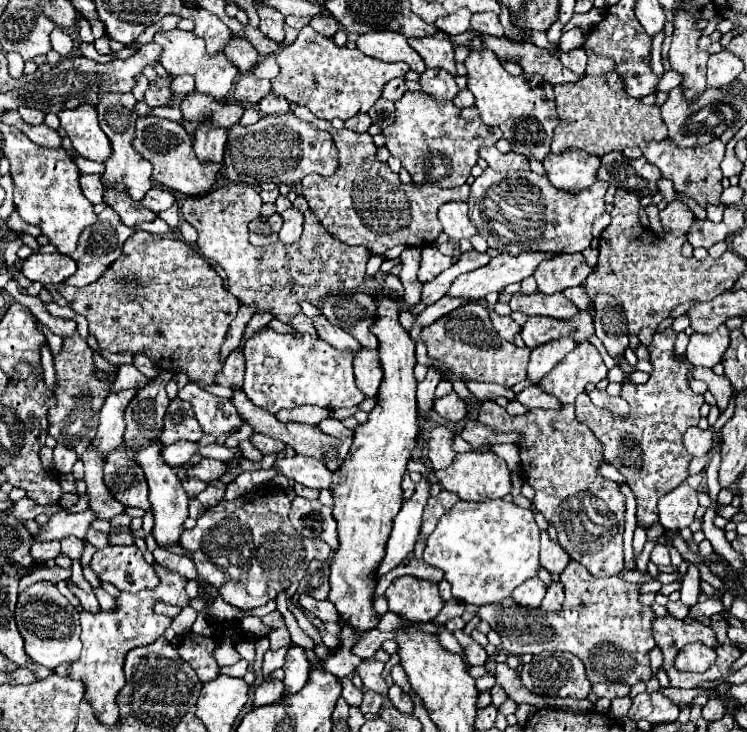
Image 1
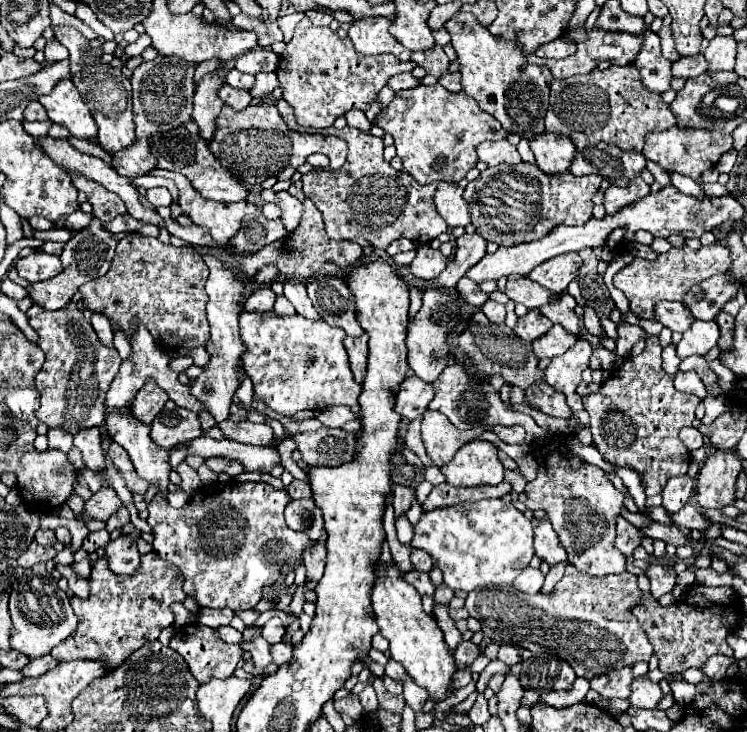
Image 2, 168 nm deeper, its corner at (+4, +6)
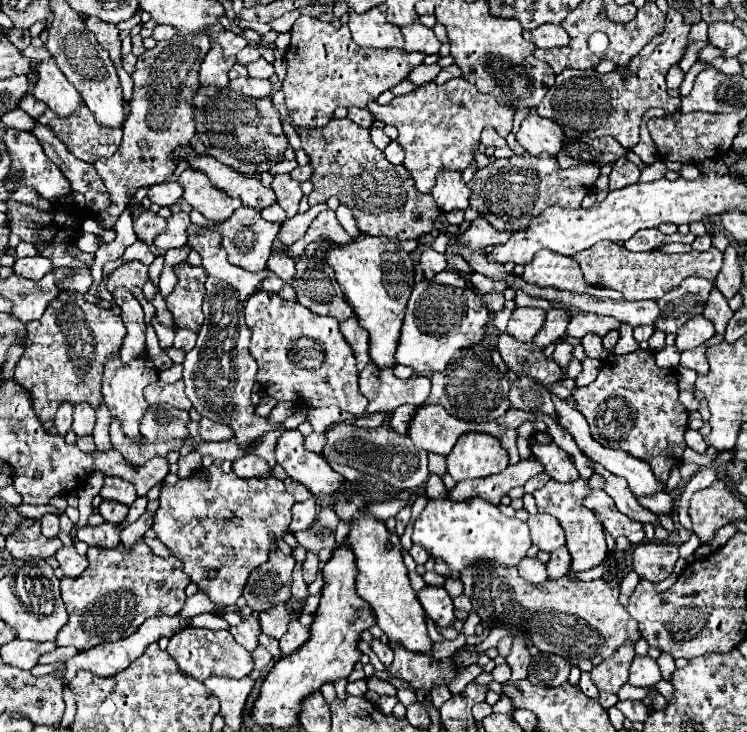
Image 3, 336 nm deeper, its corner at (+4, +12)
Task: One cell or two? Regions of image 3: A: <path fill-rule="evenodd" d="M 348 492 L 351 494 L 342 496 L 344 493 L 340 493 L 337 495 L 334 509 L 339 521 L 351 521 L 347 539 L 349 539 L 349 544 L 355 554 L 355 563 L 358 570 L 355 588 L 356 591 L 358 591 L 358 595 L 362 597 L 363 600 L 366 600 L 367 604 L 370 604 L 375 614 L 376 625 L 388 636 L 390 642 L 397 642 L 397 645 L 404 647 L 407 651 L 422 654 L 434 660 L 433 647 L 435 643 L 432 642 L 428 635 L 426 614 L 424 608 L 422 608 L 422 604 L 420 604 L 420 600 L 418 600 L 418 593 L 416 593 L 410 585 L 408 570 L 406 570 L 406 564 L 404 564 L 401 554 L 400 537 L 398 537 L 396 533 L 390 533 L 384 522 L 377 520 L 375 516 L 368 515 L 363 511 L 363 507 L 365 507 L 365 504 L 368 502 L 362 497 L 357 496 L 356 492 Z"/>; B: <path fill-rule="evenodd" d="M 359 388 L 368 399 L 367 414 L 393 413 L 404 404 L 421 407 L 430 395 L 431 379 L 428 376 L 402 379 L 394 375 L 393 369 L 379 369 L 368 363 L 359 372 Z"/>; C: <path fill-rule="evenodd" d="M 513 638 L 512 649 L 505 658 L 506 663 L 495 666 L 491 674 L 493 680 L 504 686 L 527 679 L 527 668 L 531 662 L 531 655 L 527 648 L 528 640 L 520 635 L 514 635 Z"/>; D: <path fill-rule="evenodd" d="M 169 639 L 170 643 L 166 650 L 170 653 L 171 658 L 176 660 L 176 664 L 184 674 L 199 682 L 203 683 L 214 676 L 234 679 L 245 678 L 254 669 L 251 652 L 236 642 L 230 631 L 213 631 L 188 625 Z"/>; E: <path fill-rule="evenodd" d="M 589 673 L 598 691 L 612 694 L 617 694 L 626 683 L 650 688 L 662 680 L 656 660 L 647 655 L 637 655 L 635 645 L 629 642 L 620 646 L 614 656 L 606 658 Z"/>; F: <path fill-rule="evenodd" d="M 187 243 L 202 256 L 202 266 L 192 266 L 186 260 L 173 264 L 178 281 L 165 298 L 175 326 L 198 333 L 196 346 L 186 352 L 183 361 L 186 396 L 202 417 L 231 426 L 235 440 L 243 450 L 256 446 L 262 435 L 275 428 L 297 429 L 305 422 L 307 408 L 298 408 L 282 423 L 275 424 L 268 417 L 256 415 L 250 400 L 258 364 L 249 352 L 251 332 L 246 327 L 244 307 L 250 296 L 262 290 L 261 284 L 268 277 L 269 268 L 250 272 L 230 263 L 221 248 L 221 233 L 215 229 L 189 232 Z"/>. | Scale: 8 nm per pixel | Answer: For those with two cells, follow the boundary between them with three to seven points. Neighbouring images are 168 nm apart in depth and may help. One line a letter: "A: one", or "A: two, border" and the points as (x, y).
A: one
B: one
C: two, border (506, 662), (510, 668), (510, 674), (504, 683), (505, 685)
D: one
E: two, border (636, 654), (630, 662), (628, 669), (629, 682)
F: two, border (202, 265), (206, 275), (204, 295), (201, 303), (201, 310), (204, 316), (197, 332)

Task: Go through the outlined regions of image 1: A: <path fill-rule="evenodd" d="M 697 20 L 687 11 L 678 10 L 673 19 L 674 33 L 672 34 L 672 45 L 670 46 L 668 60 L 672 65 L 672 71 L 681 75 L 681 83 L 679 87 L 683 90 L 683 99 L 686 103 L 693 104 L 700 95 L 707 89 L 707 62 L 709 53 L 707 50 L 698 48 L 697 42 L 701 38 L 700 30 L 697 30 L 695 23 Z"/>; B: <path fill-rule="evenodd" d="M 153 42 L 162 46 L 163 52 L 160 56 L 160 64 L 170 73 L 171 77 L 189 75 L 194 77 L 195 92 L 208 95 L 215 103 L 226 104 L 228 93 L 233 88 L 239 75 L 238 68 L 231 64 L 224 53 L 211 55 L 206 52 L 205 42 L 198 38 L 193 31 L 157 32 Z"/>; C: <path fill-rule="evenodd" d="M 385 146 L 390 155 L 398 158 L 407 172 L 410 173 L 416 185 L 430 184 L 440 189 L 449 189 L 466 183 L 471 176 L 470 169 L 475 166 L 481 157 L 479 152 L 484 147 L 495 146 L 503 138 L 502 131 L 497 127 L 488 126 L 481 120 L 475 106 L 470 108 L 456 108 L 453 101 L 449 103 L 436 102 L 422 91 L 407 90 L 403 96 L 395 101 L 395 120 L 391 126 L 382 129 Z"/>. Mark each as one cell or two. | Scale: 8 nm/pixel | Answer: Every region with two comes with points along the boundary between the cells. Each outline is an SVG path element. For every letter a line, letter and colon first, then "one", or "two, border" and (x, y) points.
A: one
B: one
C: one

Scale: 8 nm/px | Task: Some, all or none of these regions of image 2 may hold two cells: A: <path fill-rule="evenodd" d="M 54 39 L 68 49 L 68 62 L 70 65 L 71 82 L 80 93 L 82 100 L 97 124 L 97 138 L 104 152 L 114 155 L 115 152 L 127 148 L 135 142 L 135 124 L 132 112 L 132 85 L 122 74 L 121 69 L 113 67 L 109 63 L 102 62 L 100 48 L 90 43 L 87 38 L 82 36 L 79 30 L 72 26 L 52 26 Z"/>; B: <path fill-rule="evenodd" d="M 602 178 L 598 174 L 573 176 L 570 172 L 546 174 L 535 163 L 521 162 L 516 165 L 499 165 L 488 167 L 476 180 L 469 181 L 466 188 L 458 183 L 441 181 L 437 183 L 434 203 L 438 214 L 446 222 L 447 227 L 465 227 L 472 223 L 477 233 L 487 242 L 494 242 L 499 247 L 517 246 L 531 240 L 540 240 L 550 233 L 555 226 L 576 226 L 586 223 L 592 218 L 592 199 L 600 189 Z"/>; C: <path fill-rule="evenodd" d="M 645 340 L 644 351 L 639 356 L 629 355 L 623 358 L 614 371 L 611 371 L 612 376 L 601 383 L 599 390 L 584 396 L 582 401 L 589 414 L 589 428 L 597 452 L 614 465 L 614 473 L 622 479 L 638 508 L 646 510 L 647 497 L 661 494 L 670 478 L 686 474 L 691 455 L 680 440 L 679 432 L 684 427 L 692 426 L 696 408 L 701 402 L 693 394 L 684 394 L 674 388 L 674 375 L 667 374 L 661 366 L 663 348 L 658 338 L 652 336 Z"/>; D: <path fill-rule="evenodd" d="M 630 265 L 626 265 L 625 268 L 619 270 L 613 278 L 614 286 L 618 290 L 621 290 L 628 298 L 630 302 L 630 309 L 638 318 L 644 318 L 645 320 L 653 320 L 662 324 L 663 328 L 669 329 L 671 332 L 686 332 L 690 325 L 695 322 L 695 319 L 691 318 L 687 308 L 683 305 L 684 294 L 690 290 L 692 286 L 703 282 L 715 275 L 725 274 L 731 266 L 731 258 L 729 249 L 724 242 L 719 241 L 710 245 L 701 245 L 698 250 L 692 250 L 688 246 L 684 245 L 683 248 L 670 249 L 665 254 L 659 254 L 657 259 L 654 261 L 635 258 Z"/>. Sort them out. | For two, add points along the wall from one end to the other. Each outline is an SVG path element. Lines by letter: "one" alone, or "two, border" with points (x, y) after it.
A: one
B: two, border (465, 188), (462, 196), (468, 204), (471, 222)
C: two, border (614, 465), (627, 465), (631, 467), (643, 483), (646, 497)
D: two, border (681, 301), (659, 301), (654, 306), (652, 312), (655, 320)

